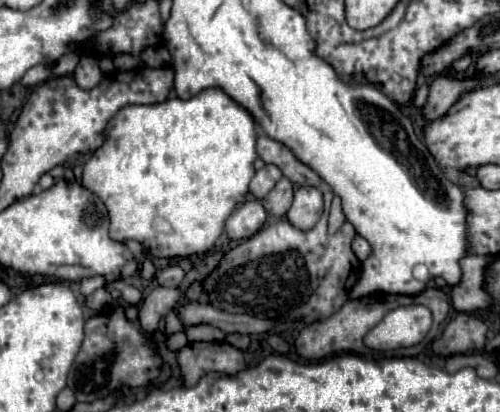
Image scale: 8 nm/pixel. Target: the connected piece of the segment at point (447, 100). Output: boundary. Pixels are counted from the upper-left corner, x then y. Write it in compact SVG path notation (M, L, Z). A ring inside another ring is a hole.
M439 77L431 83L431 89L429 89L429 97L427 97L427 103L421 111L423 119L425 121L435 121L439 117L443 117L449 107L459 99L459 93L465 89L465 91L471 91L479 87L479 79L475 77L469 77L465 81L459 81L459 79L449 79L449 77Z

